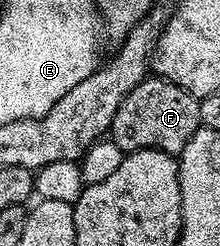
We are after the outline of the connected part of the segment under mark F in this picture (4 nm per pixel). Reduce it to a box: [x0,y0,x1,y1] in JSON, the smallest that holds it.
[109,78,200,157]

